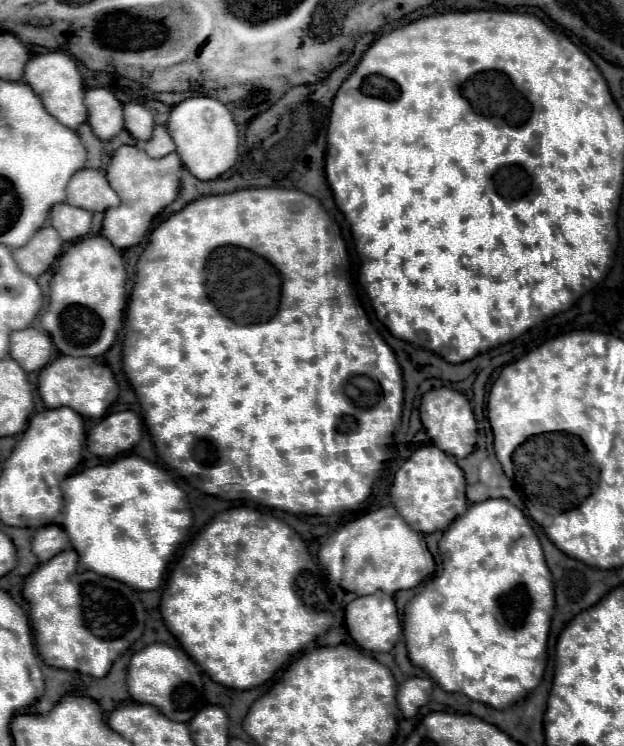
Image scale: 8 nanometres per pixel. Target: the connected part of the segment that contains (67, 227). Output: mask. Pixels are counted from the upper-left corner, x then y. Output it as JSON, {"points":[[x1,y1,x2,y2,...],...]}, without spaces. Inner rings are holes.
{"points":[[58,203,50,211,50,223,56,227,64,241,74,241,76,237,84,237,90,231,92,213,80,207,72,207,68,203]]}

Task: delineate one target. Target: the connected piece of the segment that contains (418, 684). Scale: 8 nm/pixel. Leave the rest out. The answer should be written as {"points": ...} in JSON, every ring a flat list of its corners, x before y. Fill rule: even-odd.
{"points":[[410,677,406,679,396,695,398,709,402,717,414,717,422,705,428,703,432,693,432,681,426,677]]}

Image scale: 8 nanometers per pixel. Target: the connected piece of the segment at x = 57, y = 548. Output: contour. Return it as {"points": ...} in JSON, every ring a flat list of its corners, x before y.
{"points":[[54,523,38,527,32,537,32,553,38,557,40,563,52,559,54,555,58,555,60,551,68,547,70,547,70,541,68,541,66,531]]}

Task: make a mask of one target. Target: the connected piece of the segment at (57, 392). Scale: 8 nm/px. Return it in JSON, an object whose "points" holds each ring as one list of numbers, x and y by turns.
{"points":[[62,355,40,371,38,391,48,409,66,405,66,407,72,407,82,417,98,419,106,413,110,403,118,397,118,383,110,367,104,363,104,359,80,359,80,357]]}

